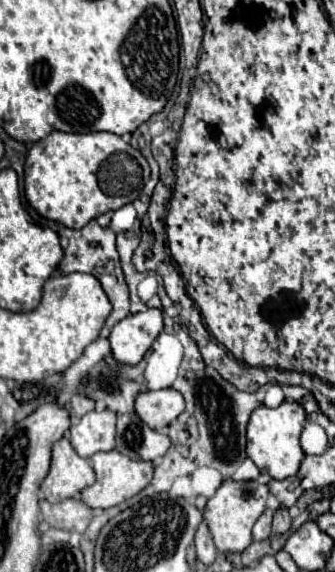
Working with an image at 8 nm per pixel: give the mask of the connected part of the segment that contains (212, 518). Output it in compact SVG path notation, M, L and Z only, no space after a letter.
M222 482L222 486L216 490L216 494L208 500L204 508L204 520L220 552L244 552L250 546L250 530L258 516L264 512L268 494L268 486L260 482Z

